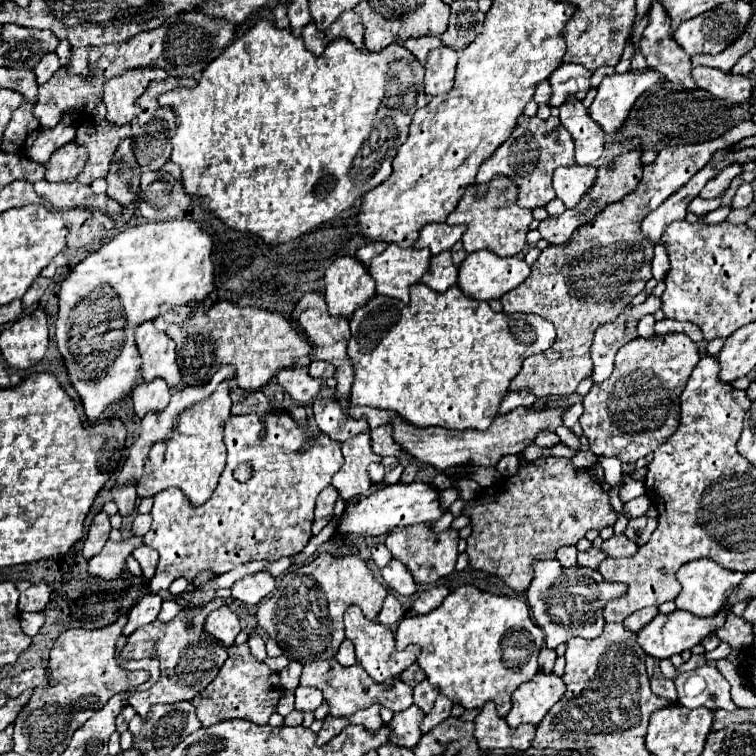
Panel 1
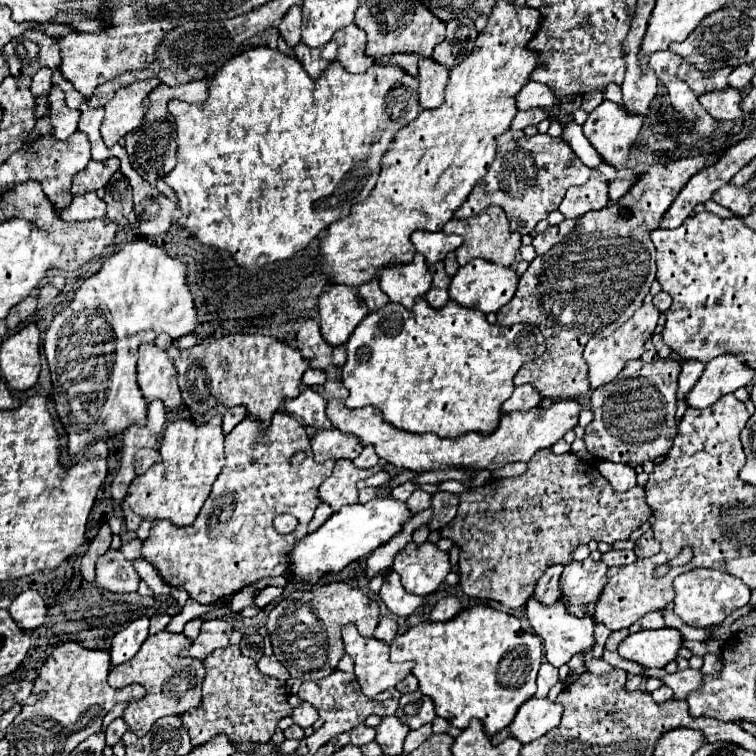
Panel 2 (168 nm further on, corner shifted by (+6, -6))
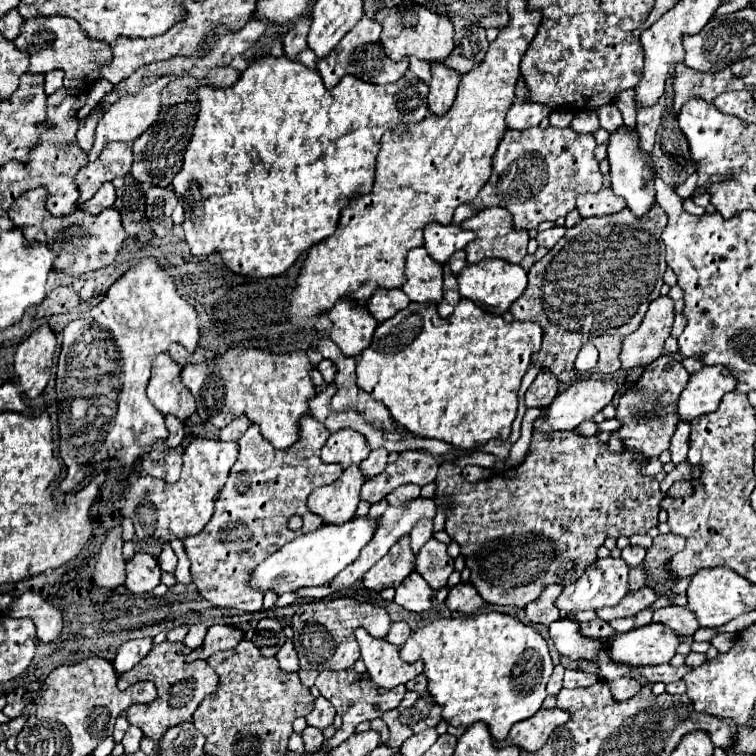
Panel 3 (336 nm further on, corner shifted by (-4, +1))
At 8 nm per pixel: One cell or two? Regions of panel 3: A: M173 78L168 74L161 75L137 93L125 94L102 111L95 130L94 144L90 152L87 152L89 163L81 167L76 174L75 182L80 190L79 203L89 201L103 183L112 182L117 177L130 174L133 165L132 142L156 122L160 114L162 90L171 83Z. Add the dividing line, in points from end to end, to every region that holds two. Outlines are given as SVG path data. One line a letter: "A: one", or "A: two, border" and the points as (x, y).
A: two, border (131, 144), (123, 141), (112, 141), (94, 160), (89, 162)

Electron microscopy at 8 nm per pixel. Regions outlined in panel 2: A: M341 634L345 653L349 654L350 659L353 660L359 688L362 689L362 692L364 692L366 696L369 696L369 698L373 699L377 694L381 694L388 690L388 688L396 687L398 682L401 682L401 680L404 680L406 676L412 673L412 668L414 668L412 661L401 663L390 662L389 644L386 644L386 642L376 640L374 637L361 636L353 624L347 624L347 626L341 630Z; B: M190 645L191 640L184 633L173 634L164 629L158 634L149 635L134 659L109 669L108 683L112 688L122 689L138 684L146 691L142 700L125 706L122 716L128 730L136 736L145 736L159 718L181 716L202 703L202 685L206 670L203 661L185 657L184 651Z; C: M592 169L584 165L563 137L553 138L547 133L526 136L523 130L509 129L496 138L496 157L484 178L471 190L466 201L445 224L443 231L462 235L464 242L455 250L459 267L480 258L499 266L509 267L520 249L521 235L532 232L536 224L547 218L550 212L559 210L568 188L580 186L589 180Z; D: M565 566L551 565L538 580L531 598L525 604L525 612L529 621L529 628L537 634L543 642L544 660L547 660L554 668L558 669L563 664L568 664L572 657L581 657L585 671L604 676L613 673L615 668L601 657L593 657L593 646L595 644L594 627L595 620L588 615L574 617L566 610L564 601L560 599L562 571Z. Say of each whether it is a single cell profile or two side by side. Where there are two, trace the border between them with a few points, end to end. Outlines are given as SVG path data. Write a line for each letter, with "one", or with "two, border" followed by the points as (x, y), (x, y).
A: one
B: one
C: two, border (453, 219), (465, 218), (486, 207), (497, 205), (505, 214), (508, 227), (520, 235)
D: two, border (532, 597), (544, 604), (550, 604), (559, 599)

